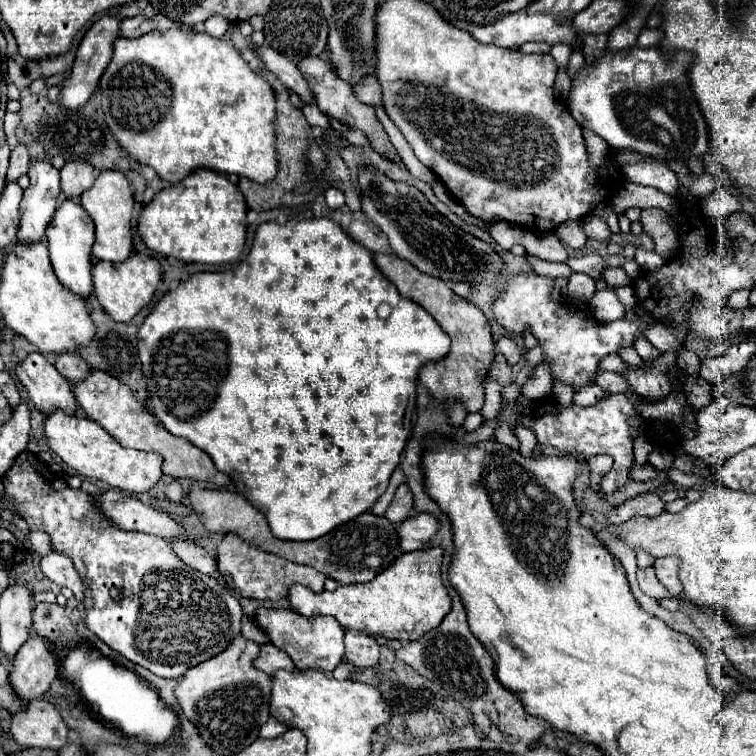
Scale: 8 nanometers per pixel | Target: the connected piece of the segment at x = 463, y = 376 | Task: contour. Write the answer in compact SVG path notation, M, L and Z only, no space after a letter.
M375 254L375 262L379 270L397 286L401 296L421 304L451 338L451 354L443 358L443 362L423 366L419 382L431 392L433 398L443 400L447 404L461 402L467 412L479 412L485 402L485 378L495 362L495 342L491 336L491 326L483 312L461 296L457 296L443 280L419 272L413 264L397 256Z

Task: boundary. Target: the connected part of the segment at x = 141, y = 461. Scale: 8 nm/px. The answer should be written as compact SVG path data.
M57 410L55 414L49 414L45 422L45 438L49 448L57 456L61 456L67 466L75 468L81 476L107 482L109 486L115 486L127 492L147 492L163 476L161 474L163 458L159 454L123 448L91 418L77 418L77 416L65 414L63 410Z

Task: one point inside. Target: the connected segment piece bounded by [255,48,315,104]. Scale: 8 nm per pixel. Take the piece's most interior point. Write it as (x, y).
(284, 69)

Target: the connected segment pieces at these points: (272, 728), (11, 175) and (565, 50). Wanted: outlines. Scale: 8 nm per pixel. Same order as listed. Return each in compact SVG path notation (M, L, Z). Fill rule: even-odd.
M271 716L271 718L267 720L267 724L263 724L263 728L261 728L259 734L261 734L261 738L275 738L275 736L283 734L285 730L287 730L287 726Z
M19 144L13 148L11 152L11 160L9 160L9 172L7 172L7 180L9 182L15 182L19 176L23 176L29 168L29 162L31 162L31 156L29 156L29 150L25 144Z
M555 44L555 46L551 46L551 52L549 52L549 54L555 58L555 62L557 62L559 66L567 66L571 48L565 46L565 44Z

